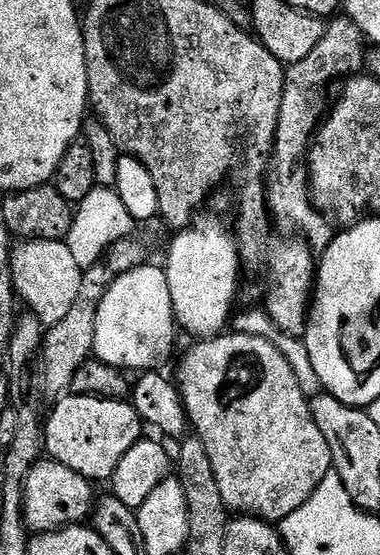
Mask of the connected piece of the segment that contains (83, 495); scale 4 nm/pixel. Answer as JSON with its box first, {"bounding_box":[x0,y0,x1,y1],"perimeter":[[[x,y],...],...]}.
{"bounding_box":[23,460,97,534],"perimeter":[[[40,460],[33,464],[29,476],[23,481],[23,519],[27,521],[28,531],[44,534],[59,530],[63,526],[77,526],[92,517],[97,501],[90,478],[65,468],[65,464],[54,460]]]}

